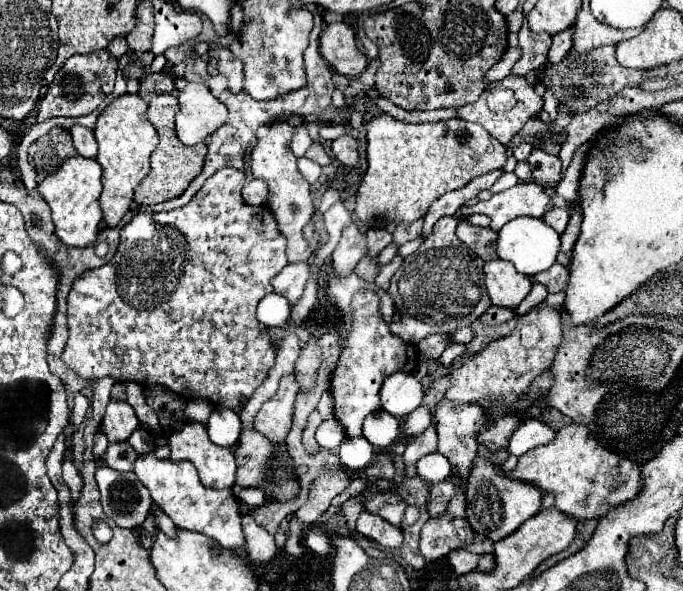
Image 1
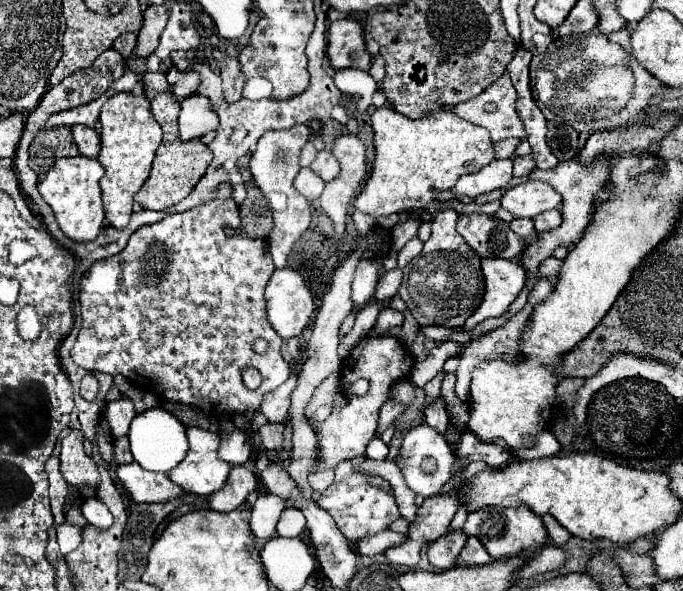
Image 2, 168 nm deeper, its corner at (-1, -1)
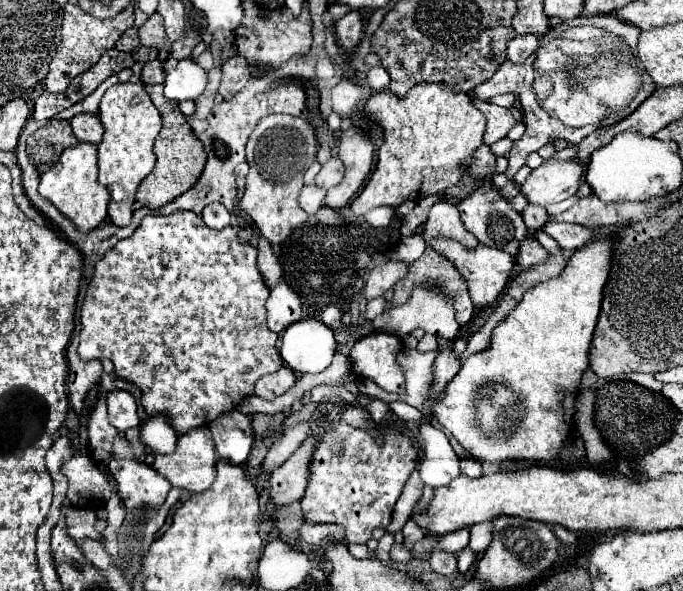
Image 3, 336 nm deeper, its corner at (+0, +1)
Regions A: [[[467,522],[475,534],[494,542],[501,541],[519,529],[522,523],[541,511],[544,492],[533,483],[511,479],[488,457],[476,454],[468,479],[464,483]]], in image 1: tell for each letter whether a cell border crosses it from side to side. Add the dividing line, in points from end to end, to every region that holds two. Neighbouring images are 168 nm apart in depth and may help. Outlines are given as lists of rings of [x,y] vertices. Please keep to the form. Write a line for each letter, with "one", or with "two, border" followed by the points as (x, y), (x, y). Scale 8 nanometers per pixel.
A: one

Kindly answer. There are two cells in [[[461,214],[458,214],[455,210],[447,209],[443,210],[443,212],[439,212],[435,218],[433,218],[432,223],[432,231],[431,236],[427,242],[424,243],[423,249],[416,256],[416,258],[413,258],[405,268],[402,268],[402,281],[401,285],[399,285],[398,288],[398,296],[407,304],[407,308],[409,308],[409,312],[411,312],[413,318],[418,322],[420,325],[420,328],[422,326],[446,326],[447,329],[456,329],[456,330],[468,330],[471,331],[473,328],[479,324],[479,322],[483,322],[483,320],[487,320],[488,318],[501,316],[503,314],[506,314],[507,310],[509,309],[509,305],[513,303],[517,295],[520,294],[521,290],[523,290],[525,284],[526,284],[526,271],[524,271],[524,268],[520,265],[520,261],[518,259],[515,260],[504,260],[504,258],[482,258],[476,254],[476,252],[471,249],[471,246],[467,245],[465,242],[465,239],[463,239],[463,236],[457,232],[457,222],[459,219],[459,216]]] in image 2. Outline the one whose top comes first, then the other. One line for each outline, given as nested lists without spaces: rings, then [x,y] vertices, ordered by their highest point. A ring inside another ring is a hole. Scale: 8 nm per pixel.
[[[447,209],[433,218],[431,236],[423,249],[405,268],[398,296],[407,304],[409,312],[422,326],[446,326],[461,330],[469,316],[477,310],[485,291],[481,259],[457,232],[459,216]]]
[[[482,258],[481,259],[481,271],[485,283],[485,291],[483,294],[483,300],[479,304],[477,310],[469,316],[468,320],[463,326],[464,330],[471,331],[473,328],[487,320],[488,318],[501,316],[506,314],[509,309],[509,305],[513,303],[517,295],[520,294],[526,284],[526,271],[520,265],[518,259],[504,260],[504,258]]]

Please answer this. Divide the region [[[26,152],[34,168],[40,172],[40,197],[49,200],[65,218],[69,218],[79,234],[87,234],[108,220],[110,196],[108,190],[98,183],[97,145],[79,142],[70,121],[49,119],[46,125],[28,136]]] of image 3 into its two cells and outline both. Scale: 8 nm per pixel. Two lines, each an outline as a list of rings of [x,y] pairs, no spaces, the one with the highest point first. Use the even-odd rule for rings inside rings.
[[[49,119],[46,125],[28,136],[26,152],[30,162],[41,175],[58,161],[66,148],[73,148],[78,143],[70,127],[70,121]]]
[[[79,142],[73,148],[66,148],[58,161],[40,175],[38,185],[40,197],[49,200],[65,218],[69,218],[79,234],[87,234],[108,220],[110,196],[108,190],[98,183],[98,171],[97,145]]]

